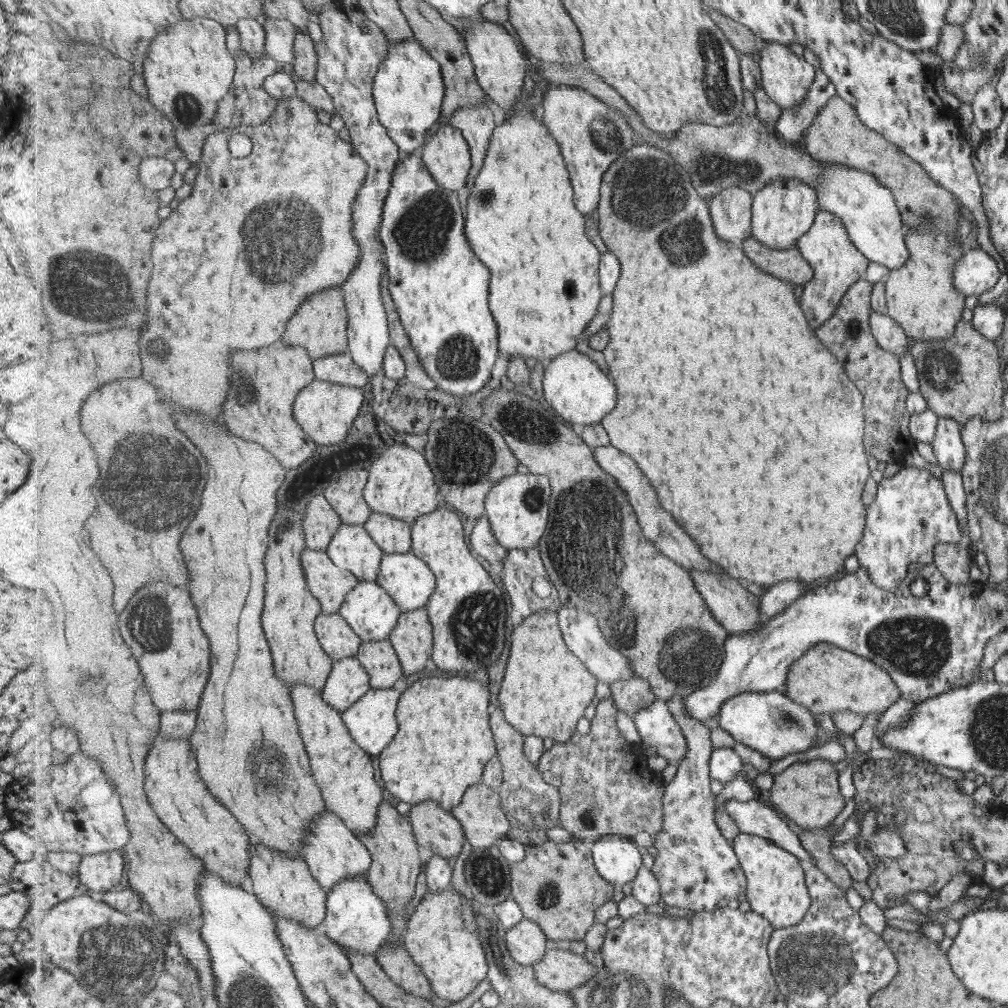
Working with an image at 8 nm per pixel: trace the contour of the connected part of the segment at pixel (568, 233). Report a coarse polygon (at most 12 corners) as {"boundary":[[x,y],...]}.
{"boundary":[[541,116],[463,203],[505,360],[572,351],[601,251]]}

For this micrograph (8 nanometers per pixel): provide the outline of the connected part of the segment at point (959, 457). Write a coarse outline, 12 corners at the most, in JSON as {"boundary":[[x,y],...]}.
{"boundary":[[940,417],[930,443],[938,466],[960,474],[960,424]]}

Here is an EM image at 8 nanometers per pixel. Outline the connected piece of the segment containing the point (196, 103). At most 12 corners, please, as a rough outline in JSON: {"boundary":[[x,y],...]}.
{"boundary":[[211,18],[170,24],[144,63],[149,101],[190,131],[237,68]]}

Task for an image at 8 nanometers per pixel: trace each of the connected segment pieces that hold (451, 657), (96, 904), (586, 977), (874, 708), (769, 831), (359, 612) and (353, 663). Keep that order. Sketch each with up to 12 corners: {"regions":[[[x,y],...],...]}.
{"regions":[[[452,507],[415,521],[436,573],[431,659],[460,675],[505,650],[507,598]],[[88,894],[35,915],[32,956],[81,974],[81,936],[133,920]],[[567,949],[537,963],[537,982],[551,990],[579,989],[596,967]],[[816,644],[786,694],[816,715],[882,713],[900,698],[871,659]],[[760,796],[726,800],[743,833],[762,836],[816,866],[785,817]],[[376,581],[338,613],[364,641],[390,638],[403,615]],[[358,657],[334,661],[323,697],[344,712],[369,689]]]}

